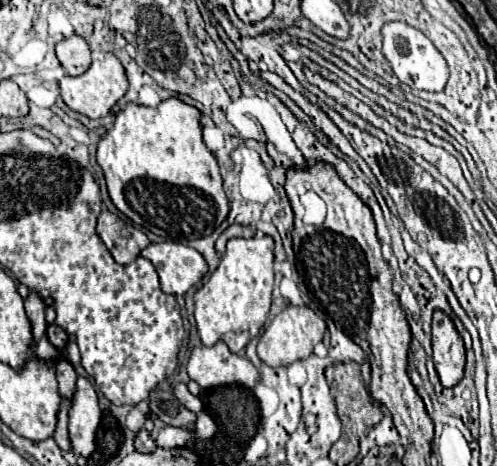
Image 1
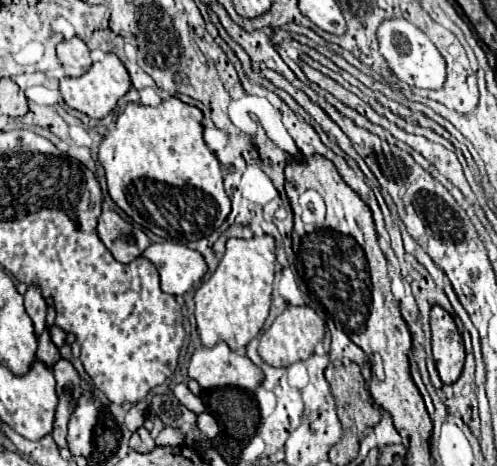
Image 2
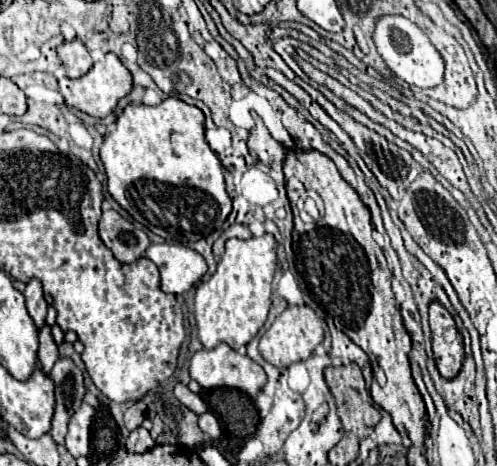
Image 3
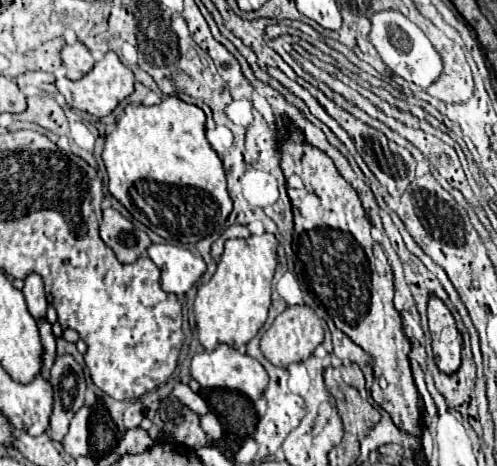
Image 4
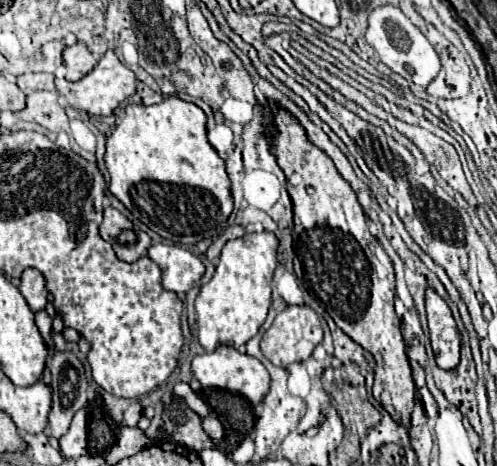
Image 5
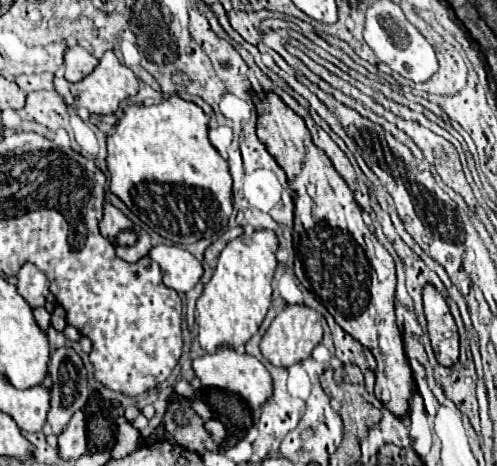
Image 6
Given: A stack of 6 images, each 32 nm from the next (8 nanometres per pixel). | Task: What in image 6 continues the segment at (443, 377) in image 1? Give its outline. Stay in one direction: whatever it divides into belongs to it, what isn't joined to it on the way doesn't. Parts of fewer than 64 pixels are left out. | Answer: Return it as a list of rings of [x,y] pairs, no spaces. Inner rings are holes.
[[[430,284],[424,288],[424,312],[426,312],[428,336],[430,336],[436,360],[440,366],[452,368],[458,362],[458,352],[460,352],[458,328],[446,300]]]

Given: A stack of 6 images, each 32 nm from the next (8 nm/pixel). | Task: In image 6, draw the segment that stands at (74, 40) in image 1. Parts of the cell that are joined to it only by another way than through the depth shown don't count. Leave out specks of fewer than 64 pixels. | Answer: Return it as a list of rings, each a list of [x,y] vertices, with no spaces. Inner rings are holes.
[[[76,44],[76,46],[72,46],[72,48],[66,50],[64,64],[66,64],[64,78],[68,82],[78,82],[78,80],[82,80],[84,76],[88,76],[96,68],[98,60],[86,48],[82,48],[82,46]]]

